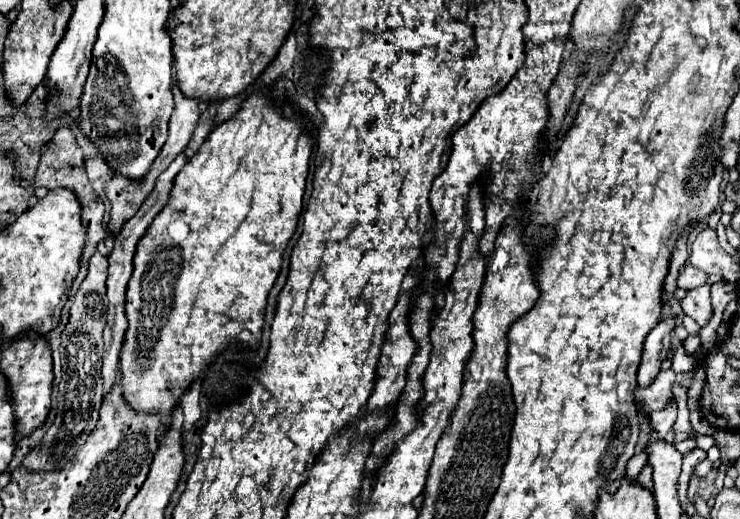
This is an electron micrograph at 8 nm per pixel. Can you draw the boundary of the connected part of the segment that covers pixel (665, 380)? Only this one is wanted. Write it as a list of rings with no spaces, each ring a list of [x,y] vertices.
[[[661,371],[657,375],[657,379],[653,381],[653,385],[649,385],[645,391],[641,389],[635,389],[635,401],[641,401],[643,407],[647,411],[655,411],[655,409],[661,409],[665,407],[665,403],[673,397],[671,393],[671,383],[681,383],[685,389],[689,389],[689,383],[691,383],[691,375],[677,375],[673,371]]]

